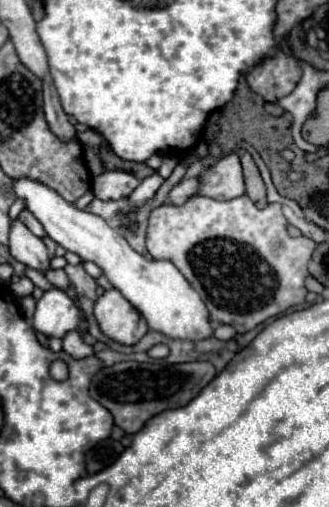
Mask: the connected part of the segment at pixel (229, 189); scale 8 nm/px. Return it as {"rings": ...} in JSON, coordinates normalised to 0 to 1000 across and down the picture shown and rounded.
{"rings":[[[699,302],[675,310],[663,321],[644,325],[644,337],[669,345],[663,361],[650,369],[608,369],[602,385],[644,389],[644,393],[717,393],[742,385],[742,349],[729,314],[717,302]]]}

